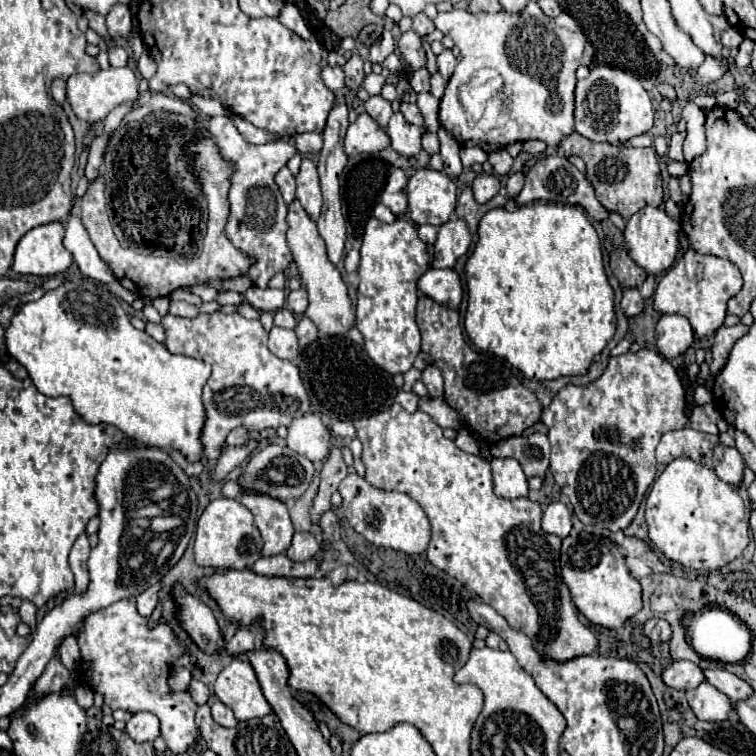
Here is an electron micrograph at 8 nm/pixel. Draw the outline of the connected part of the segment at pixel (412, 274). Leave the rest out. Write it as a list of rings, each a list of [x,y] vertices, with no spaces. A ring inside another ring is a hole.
[[[371,218],[365,226],[363,246],[361,246],[361,264],[359,264],[359,290],[357,290],[357,320],[355,326],[365,338],[365,350],[371,360],[385,368],[391,376],[405,374],[417,354],[421,352],[421,334],[415,324],[415,306],[417,306],[417,280],[429,270],[429,252],[427,244],[419,240],[417,226],[409,220],[397,218],[393,224],[385,224],[377,218]]]

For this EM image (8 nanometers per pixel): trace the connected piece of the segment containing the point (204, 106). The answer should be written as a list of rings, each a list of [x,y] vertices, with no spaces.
[[[191,96],[191,102],[197,106],[197,110],[209,118],[213,116],[229,116],[229,110],[217,102],[217,100],[207,100],[207,98],[201,98],[201,96]]]

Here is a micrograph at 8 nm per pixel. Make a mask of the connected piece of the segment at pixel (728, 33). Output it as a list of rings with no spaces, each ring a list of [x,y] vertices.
[[[727,28],[727,30],[721,34],[721,46],[723,46],[723,48],[739,46],[739,32],[737,32],[735,28]]]

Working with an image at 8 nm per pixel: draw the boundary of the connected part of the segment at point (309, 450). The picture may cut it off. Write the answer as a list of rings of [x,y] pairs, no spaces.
[[[309,412],[291,422],[287,446],[311,462],[321,462],[329,454],[331,434],[319,416]]]

